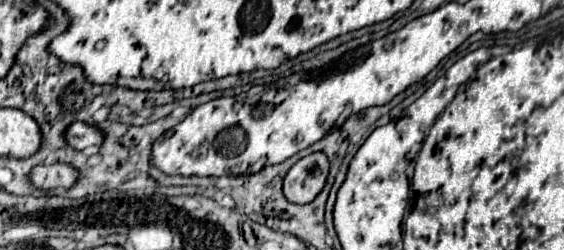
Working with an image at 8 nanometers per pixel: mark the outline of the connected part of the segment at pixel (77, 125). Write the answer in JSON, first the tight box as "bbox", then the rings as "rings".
{"bbox":[66,122,104,150],"rings":[[[74,122],[66,128],[66,142],[74,150],[84,150],[88,146],[100,146],[104,140],[104,134],[96,130],[94,126],[88,126],[84,122]]]}

